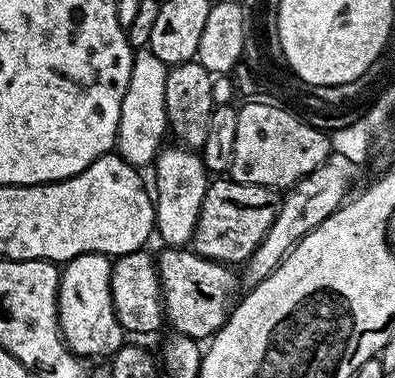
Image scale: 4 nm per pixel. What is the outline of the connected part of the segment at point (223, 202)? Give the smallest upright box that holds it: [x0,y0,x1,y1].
[192,178,280,266]

